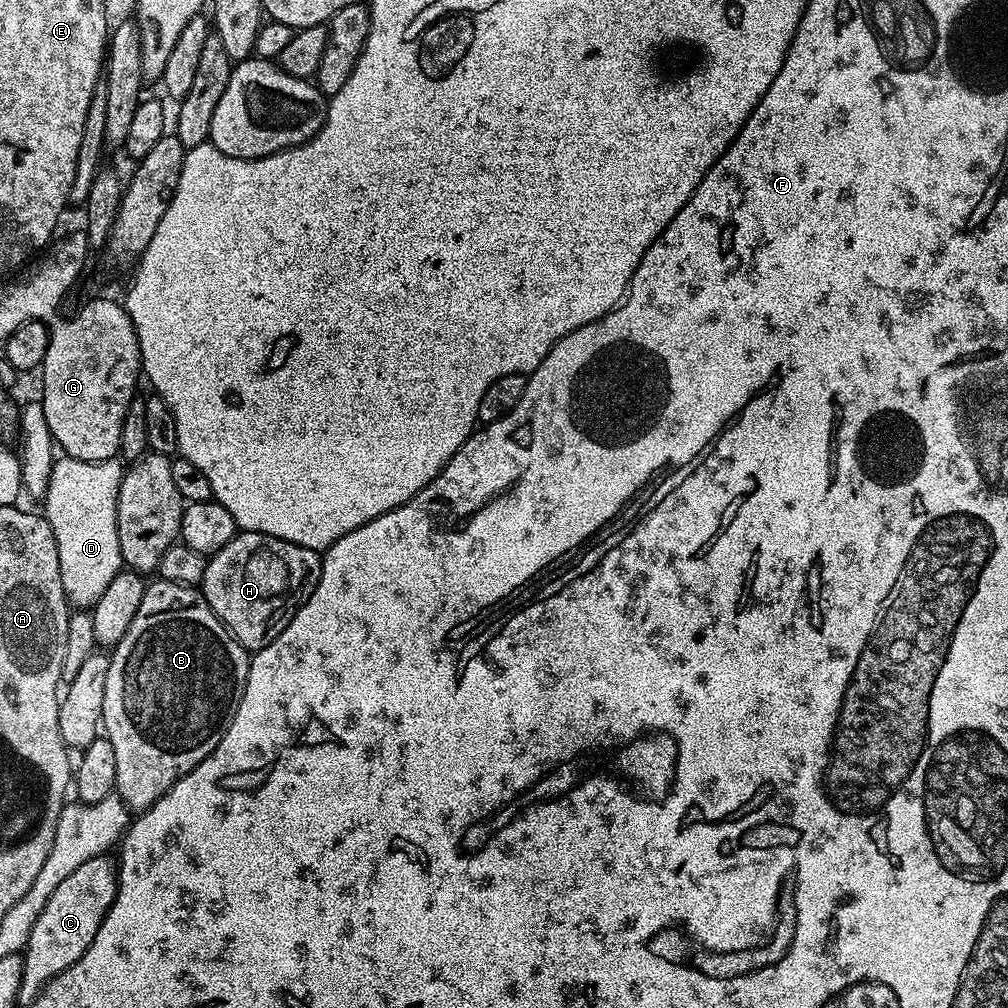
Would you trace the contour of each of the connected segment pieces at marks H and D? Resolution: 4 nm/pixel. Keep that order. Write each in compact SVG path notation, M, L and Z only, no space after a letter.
M240 530L233 540L222 546L222 550L218 550L210 557L202 591L216 617L227 626L234 639L243 648L247 648L249 653L255 654L270 646L274 638L278 638L278 634L286 630L296 611L307 602L310 594L314 594L323 569L322 556L319 552L261 532Z
M64 456L53 463L48 493L42 498L42 512L54 530L62 590L73 609L91 609L122 570L116 507L125 471L125 465L116 458L86 462Z

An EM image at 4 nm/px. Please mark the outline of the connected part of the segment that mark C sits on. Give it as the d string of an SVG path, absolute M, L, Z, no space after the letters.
M105 854L90 858L82 863L68 878L59 883L50 900L46 902L34 928L30 930L28 944L22 955L22 982L16 995L21 1005L31 1006L38 993L44 989L58 974L62 974L74 962L86 954L90 942L94 942L94 934L98 934L98 926L108 916L116 897L118 887L118 864L111 855Z

